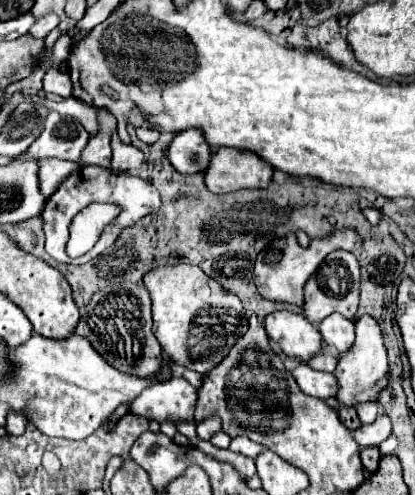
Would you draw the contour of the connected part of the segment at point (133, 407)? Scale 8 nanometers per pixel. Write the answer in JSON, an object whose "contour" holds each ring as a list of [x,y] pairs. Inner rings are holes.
{"contour":[[[172,378],[168,382],[152,380],[152,386],[128,404],[128,412],[158,422],[194,422],[194,406],[196,388],[184,378]]]}

